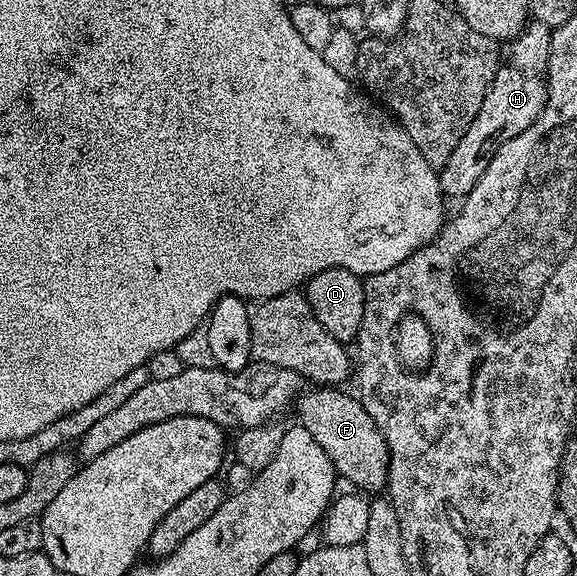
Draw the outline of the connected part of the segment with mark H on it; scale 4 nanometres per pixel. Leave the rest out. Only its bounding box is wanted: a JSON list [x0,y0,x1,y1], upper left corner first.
[439,21,553,200]

